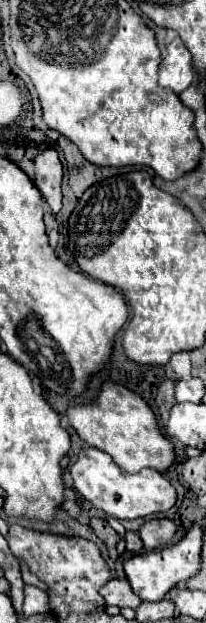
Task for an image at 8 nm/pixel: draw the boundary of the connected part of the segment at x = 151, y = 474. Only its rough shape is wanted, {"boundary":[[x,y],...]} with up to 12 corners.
{"boundary":[[86,447],[70,467],[98,511],[138,519],[168,511],[176,491],[156,469],[124,473]]}

